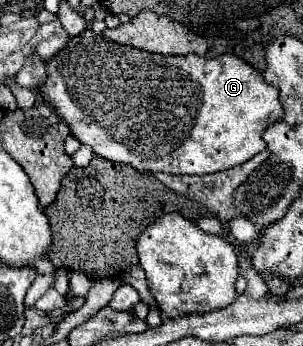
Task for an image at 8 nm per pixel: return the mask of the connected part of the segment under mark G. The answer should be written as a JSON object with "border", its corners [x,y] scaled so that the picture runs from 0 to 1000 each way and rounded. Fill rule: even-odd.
{"border":[[[277,87],[264,104],[238,110],[224,121],[224,133],[191,150],[165,179],[152,179],[158,197],[158,231],[132,249],[145,289],[172,295],[185,324],[198,329],[198,341],[211,353],[224,353],[224,364],[238,370],[238,387],[271,410],[310,428],[317,451],[337,451],[363,468],[396,468],[396,474],[429,474],[462,497],[554,497],[554,503],[700,503],[700,497],[726,497],[726,491],[752,491],[772,486],[785,474],[799,474],[805,462],[825,462],[832,451],[845,451],[851,439],[865,439],[878,428],[878,410],[865,405],[865,382],[898,358],[917,353],[931,341],[931,306],[924,306],[924,283],[917,283],[917,260],[891,243],[871,237],[865,214],[851,202],[838,202],[825,185],[812,185],[805,173],[792,173],[772,156],[733,156],[713,168],[660,168],[660,162],[521,162],[521,156],[495,156],[475,145],[449,145],[449,139],[422,139],[422,133],[396,133],[376,127],[363,116],[350,116],[337,98],[310,98],[304,87]]]}

